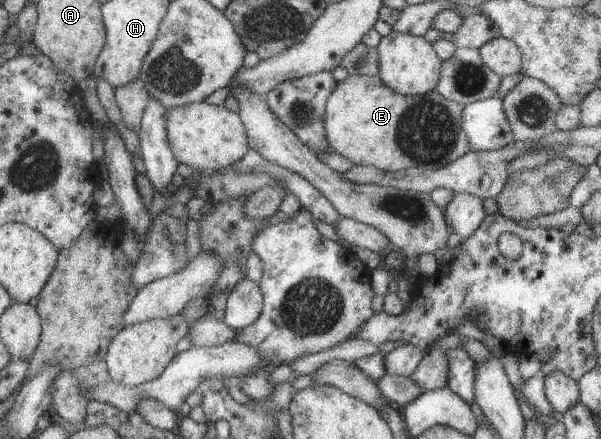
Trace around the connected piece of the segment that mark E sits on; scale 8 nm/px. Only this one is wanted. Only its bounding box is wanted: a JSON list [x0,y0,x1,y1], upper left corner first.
[326,76,471,172]

